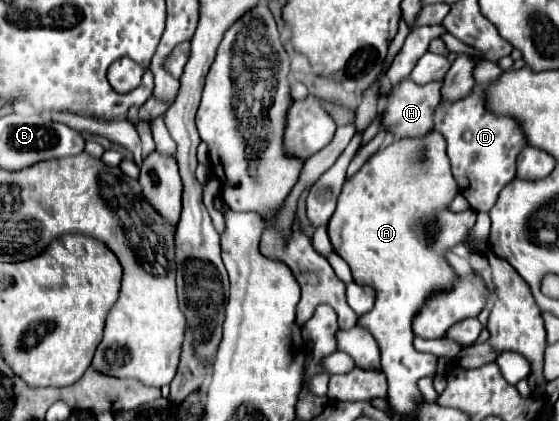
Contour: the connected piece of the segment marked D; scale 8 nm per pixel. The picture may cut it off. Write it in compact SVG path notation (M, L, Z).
M476 85L472 95L456 103L438 105L434 113L434 129L438 129L448 141L448 157L460 193L476 213L490 211L502 187L516 177L516 155L526 145L518 121L488 113L484 109L484 89Z

